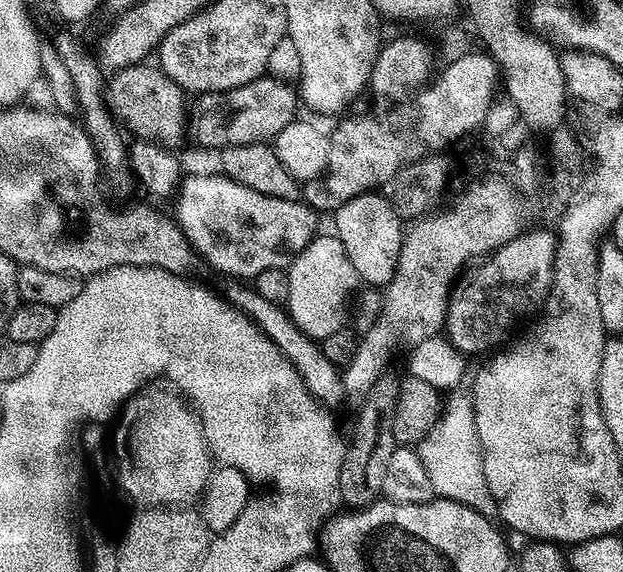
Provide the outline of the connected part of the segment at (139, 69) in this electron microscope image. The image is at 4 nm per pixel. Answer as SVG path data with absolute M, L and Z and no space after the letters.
M146 62L135 63L114 72L106 84L105 98L111 113L120 124L127 123L135 137L148 143L172 145L187 127L185 92L158 66L147 66Z

